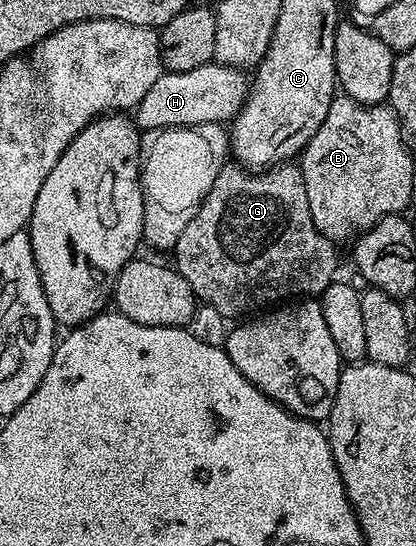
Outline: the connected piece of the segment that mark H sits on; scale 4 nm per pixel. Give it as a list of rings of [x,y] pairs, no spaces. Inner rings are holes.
[[[213,61],[200,65],[200,69],[164,73],[133,108],[132,118],[142,131],[161,131],[164,127],[199,127],[205,123],[229,124],[246,104],[246,94],[250,91],[247,76],[245,79],[242,75],[245,74],[237,67],[225,67]]]

